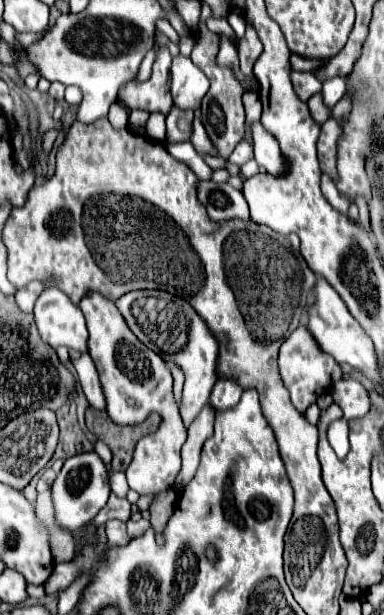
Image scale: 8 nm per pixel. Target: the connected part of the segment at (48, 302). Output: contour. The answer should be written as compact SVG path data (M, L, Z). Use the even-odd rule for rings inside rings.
M46 288L34 306L36 326L40 336L52 348L66 346L76 352L86 352L88 330L82 310L58 288Z

